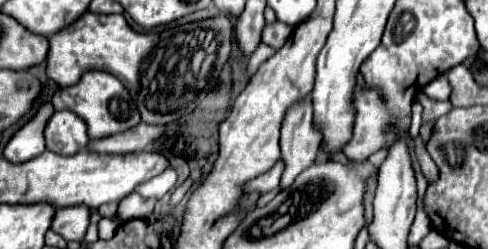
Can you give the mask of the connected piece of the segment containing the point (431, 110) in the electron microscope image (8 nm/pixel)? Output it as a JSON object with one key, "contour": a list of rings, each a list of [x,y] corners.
{"contour":[[[418,96],[422,106],[424,106],[424,112],[422,112],[422,120],[432,120],[436,122],[440,116],[448,114],[452,110],[452,104],[450,102],[434,102],[434,100],[428,100],[426,96]]]}

